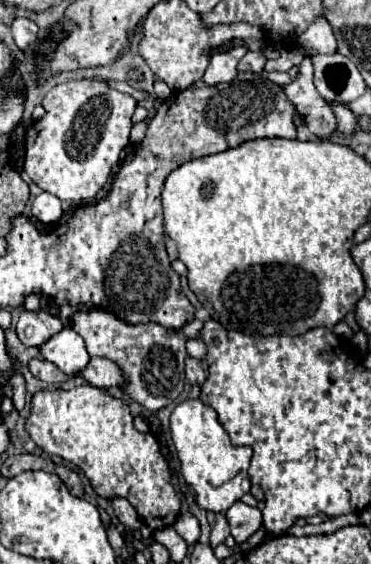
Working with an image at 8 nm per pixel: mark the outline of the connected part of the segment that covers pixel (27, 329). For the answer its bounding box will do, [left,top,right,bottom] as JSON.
[17,310,63,346]

